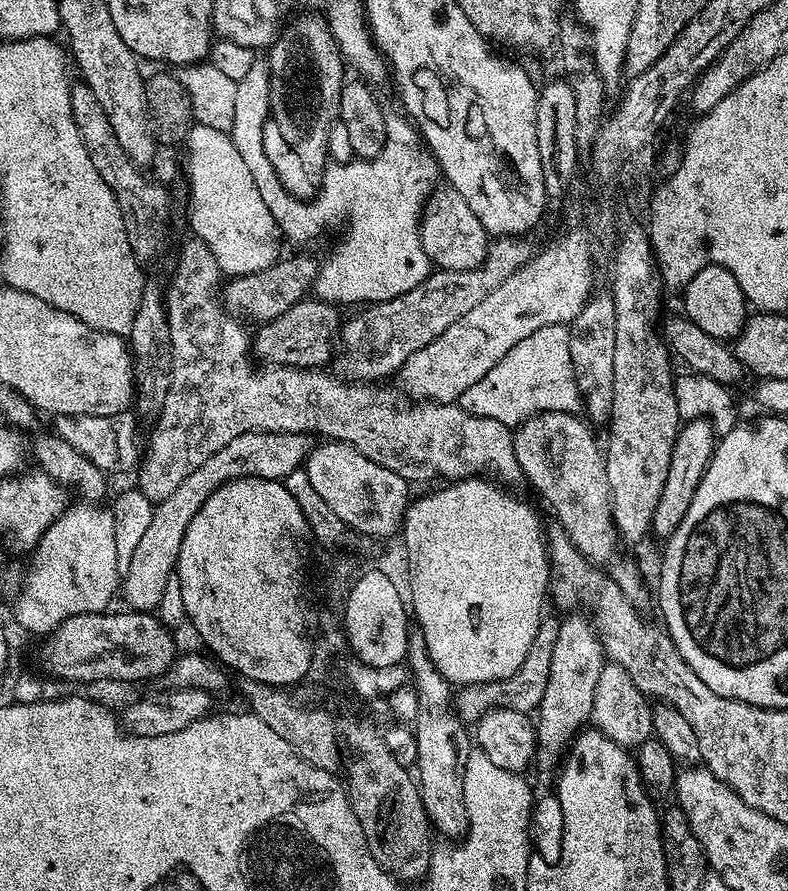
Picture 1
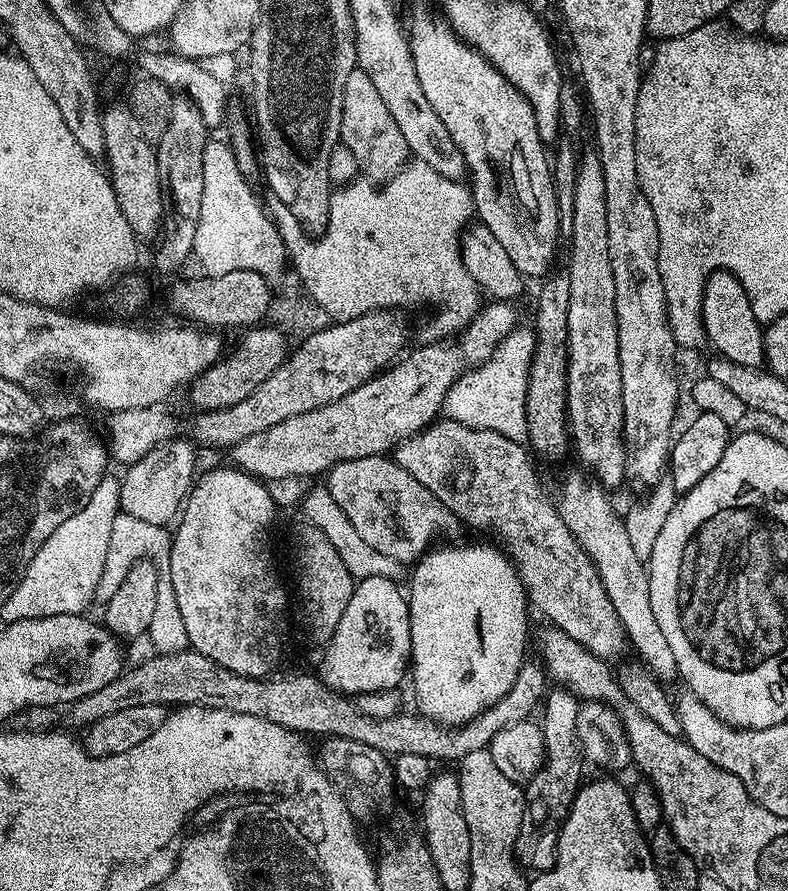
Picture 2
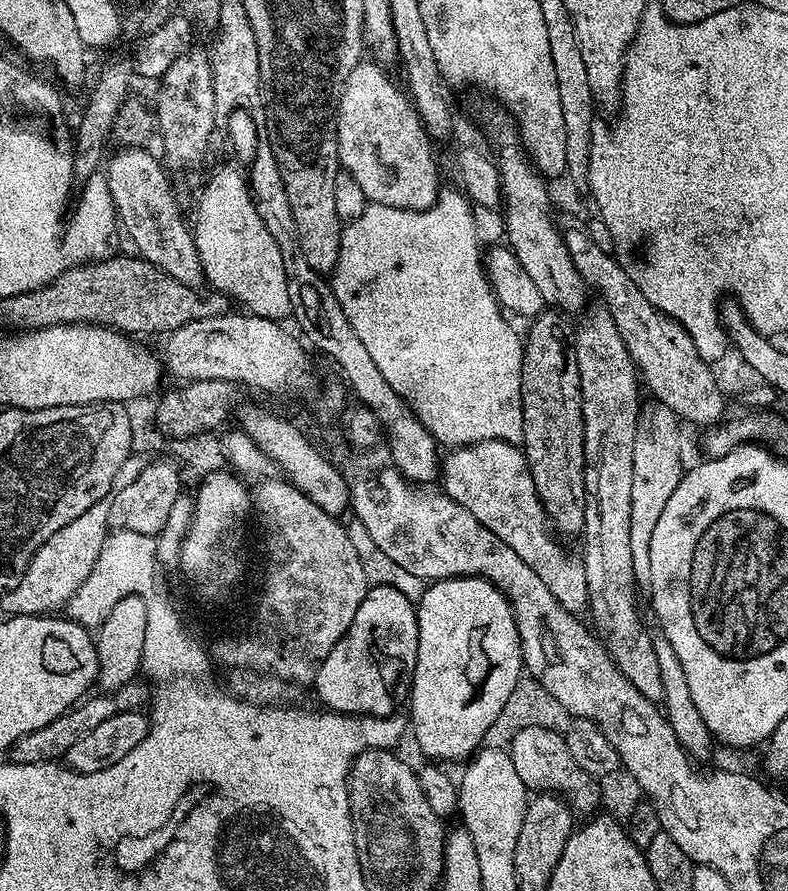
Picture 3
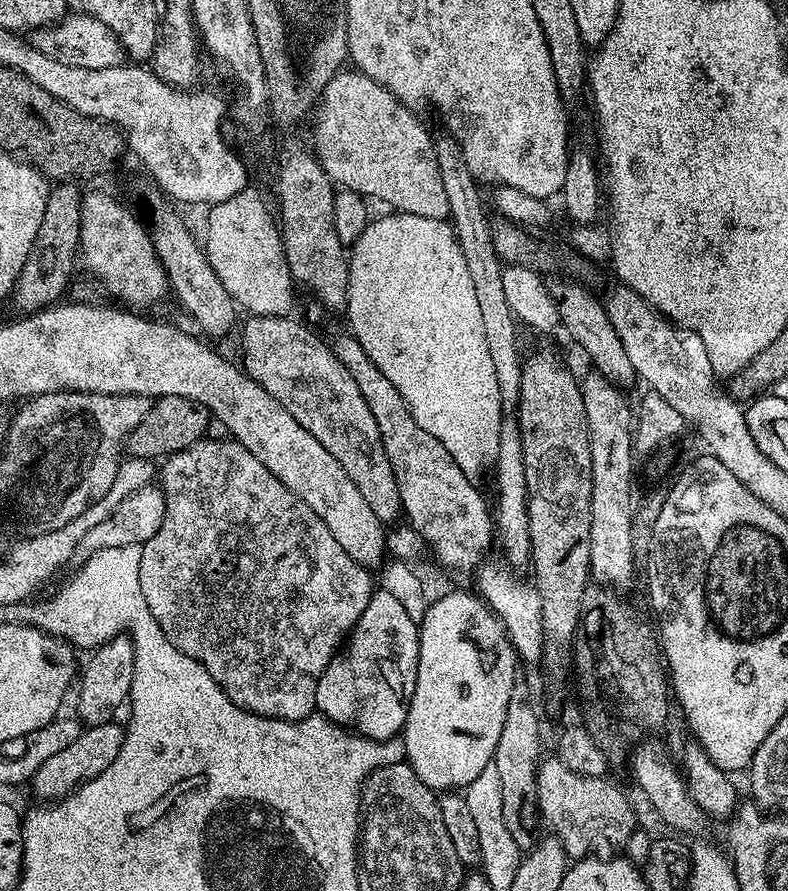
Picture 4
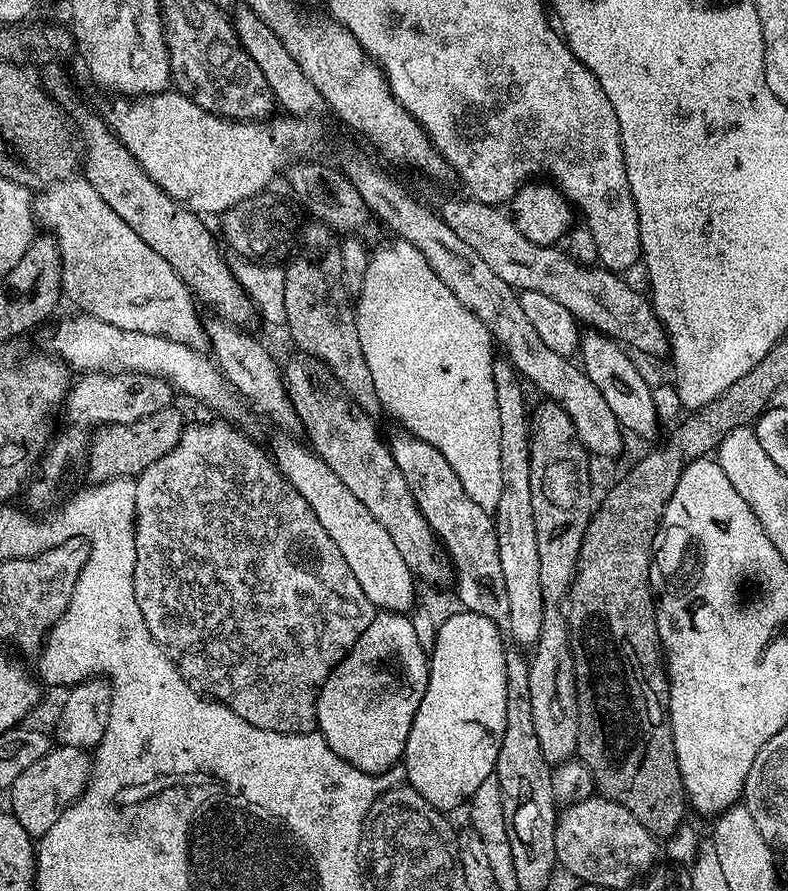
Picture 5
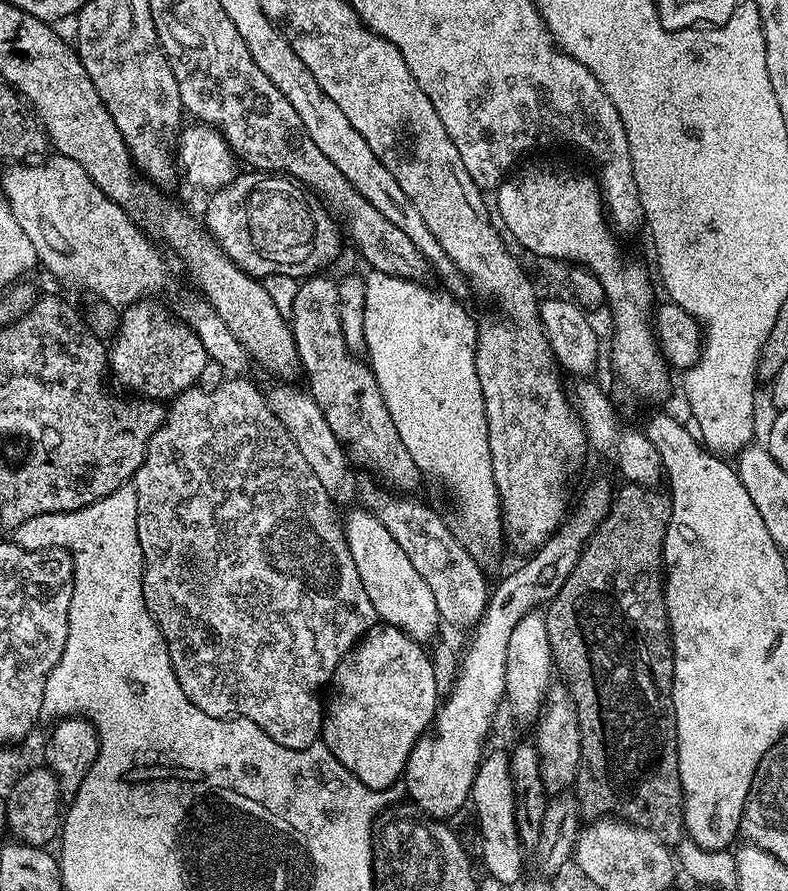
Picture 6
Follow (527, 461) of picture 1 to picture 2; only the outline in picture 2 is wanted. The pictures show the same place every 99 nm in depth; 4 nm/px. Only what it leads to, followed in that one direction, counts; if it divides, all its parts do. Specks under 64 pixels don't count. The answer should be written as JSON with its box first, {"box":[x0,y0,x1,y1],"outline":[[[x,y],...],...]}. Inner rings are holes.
{"box":[558,475,678,681],"outline":[[[591,475],[572,476],[564,484],[558,496],[560,516],[570,526],[574,538],[586,550],[586,554],[596,566],[600,582],[606,594],[612,599],[614,610],[624,624],[627,639],[640,651],[639,659],[661,681],[677,679],[678,671],[674,654],[666,646],[666,638],[658,634],[658,622],[654,622],[654,612],[650,612],[650,582],[645,561],[634,554],[623,519],[612,509],[608,501],[609,493],[596,483]]]}

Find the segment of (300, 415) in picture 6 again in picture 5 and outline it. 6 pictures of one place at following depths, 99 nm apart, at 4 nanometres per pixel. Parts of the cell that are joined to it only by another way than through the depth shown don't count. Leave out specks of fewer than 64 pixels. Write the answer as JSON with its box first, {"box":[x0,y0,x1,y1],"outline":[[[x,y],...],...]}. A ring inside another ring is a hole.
{"box":[206,318,302,434],"outline":[[[224,318],[217,319],[207,321],[206,336],[210,341],[210,348],[212,344],[210,350],[216,363],[220,365],[221,372],[235,385],[242,396],[246,397],[251,403],[253,400],[258,407],[272,416],[274,423],[281,424],[284,427],[281,429],[292,434],[299,433],[302,425],[292,405],[292,399],[288,397],[288,385],[284,382],[284,369],[281,361],[278,362],[272,357],[271,350],[258,337],[243,332],[240,329],[243,327]]]}

